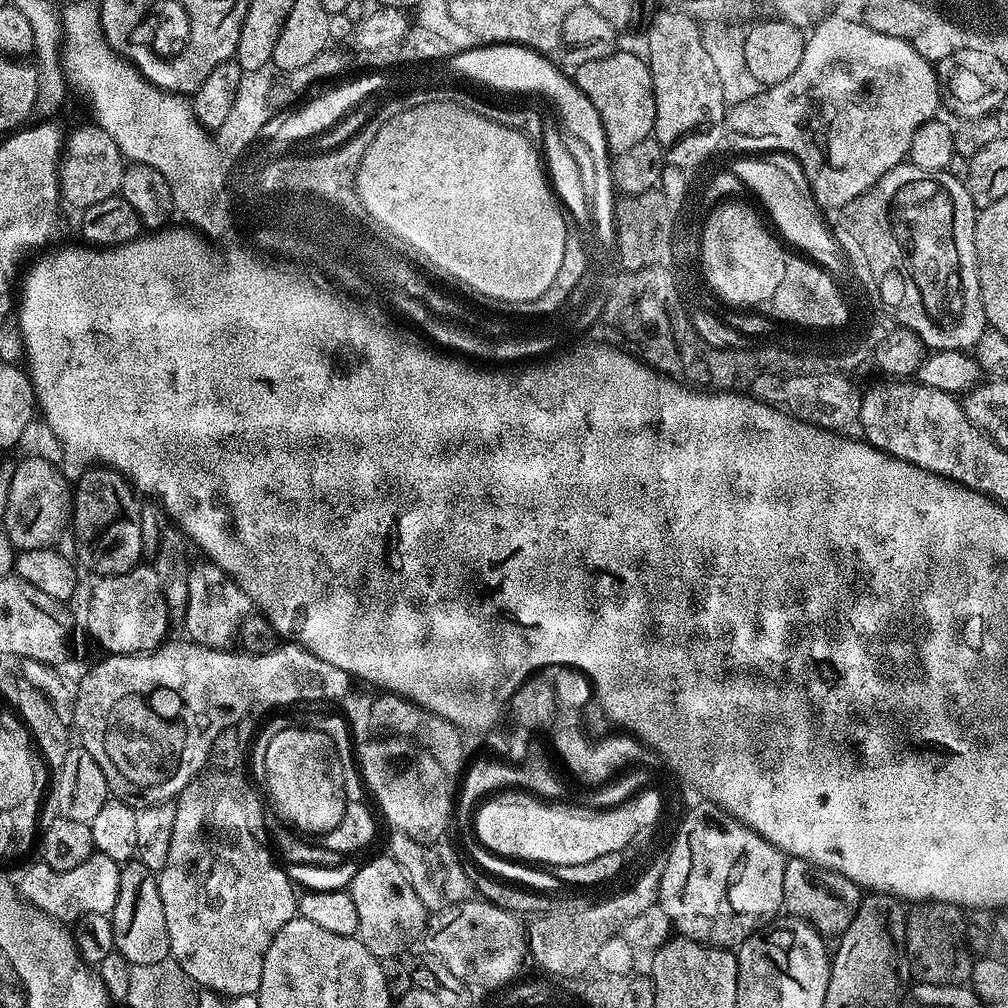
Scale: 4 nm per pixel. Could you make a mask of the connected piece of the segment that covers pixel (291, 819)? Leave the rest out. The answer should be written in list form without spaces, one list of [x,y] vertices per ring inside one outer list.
[[[302,728],[283,730],[282,734],[277,734],[271,739],[267,747],[265,781],[266,787],[268,786],[268,796],[272,799],[273,806],[281,812],[279,815],[293,829],[304,834],[309,834],[308,832],[323,834],[334,830],[334,826],[342,822],[342,814],[346,814],[346,810],[350,807],[346,794],[343,792],[342,766],[343,762],[336,751],[335,742],[326,734]]]

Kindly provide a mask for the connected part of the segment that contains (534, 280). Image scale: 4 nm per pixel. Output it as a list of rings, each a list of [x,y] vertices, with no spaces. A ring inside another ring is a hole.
[[[450,103],[420,105],[416,109],[406,110],[390,118],[390,122],[381,124],[375,129],[374,135],[367,141],[368,148],[363,149],[364,157],[361,164],[357,167],[355,181],[357,198],[369,217],[372,215],[386,231],[393,232],[398,239],[405,240],[414,251],[421,252],[441,273],[460,279],[473,290],[488,295],[492,299],[523,304],[527,300],[538,298],[546,294],[550,282],[554,282],[558,274],[558,266],[562,266],[562,254],[570,233],[570,228],[564,225],[564,216],[560,213],[555,198],[552,197],[552,188],[544,177],[540,156],[536,153],[535,146],[531,144],[533,141],[523,132],[488,120],[479,111],[471,112],[460,104]]]

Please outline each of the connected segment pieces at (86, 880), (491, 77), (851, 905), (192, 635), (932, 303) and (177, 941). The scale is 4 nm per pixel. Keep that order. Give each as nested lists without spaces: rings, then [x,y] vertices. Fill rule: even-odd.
[[[93,851],[82,866],[74,866],[74,870],[59,872],[42,862],[35,862],[20,876],[18,895],[40,912],[45,912],[57,922],[75,922],[90,914],[108,916],[114,910],[114,902],[118,898],[118,882],[121,865],[114,863],[106,854]]]
[[[493,44],[457,51],[450,60],[450,68],[461,72],[468,80],[477,80],[480,84],[489,84],[492,88],[501,88],[504,92],[533,92],[541,90],[574,90],[575,83],[563,76],[547,55],[525,48],[523,44]]]
[[[789,859],[784,865],[782,882],[784,908],[787,915],[797,916],[800,920],[813,924],[816,931],[825,938],[838,938],[854,922],[862,899],[862,889],[850,878],[832,868],[820,868],[809,860]]]
[[[207,562],[208,564],[193,563],[188,575],[188,589],[190,598],[186,606],[186,614],[182,621],[187,639],[193,640],[195,644],[210,646],[211,648],[227,649],[228,644],[237,639],[240,624],[253,611],[254,605],[248,593],[236,583],[235,579],[224,571],[219,564]]]
[[[910,162],[899,164],[894,170],[882,174],[870,190],[866,190],[858,198],[854,198],[844,208],[839,209],[840,221],[834,226],[834,240],[841,253],[848,255],[850,263],[856,267],[856,272],[861,276],[861,281],[867,282],[877,288],[881,296],[881,302],[885,309],[894,317],[895,323],[902,328],[914,330],[918,338],[922,338],[925,349],[928,350],[972,350],[975,349],[978,338],[986,331],[984,319],[984,307],[982,306],[982,294],[980,293],[980,263],[976,253],[976,217],[978,210],[968,193],[968,185],[963,179],[952,176],[951,171],[927,172],[918,170]]]
[[[208,770],[180,791],[174,801],[176,817],[170,854],[166,866],[158,874],[160,897],[166,910],[166,930],[170,934],[171,959],[178,962],[193,985],[196,983],[201,989],[220,993],[225,998],[256,995],[262,982],[262,962],[270,942],[274,942],[278,930],[282,930],[286,922],[297,919],[298,895],[277,857],[271,851],[268,853],[252,833],[244,796],[239,786],[232,784],[232,779],[231,775]]]

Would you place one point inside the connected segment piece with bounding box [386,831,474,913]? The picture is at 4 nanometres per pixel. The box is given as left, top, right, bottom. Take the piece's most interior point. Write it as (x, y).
(435, 870)

